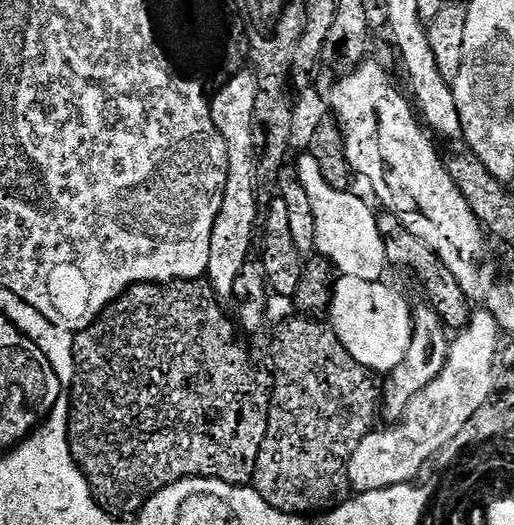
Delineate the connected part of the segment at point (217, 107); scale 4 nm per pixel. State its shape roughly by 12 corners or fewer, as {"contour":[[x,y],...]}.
{"contour":[[254,70],[211,100],[229,149],[206,278],[220,300],[248,266],[260,218]]}

